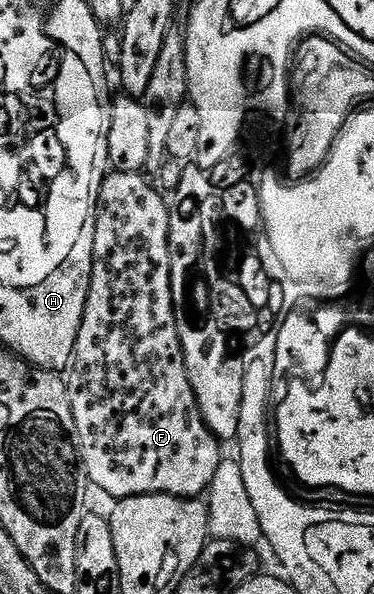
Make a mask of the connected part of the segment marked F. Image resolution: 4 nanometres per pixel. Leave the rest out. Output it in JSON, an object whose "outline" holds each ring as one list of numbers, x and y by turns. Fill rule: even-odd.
{"outline":[[118,173,109,181,105,187,101,187,97,190,97,208,95,211,95,238,93,239,93,255,92,259,92,281,89,287,88,302,85,303,85,311,83,312,83,318,81,319,81,327,79,328,79,334,77,335,77,343,75,344,75,356,73,358,74,368,79,368,79,393,77,391,71,393,71,410,73,411,73,423,75,424,74,436,77,438,77,448,79,451,79,460,81,462,82,472,87,473,87,477,100,489,103,493,108,493,111,499,122,499,125,497,143,497,146,493,168,493,170,497,186,497,188,499,198,498,200,495,206,494,210,490,213,483,213,475,217,475,217,467,221,460,221,454,219,454,219,448,221,448,221,442,218,437,209,431,209,427,205,423,205,419,201,415,199,410,199,404,197,403,197,395,193,391,191,386,191,380,189,379,189,371,186,369,186,357,183,354,181,339,178,337,177,318,175,317,174,309,174,295,173,287,171,286,171,257,170,257,170,217,171,210,169,208,169,201,166,197,163,198,149,182,148,178,143,173]]}

